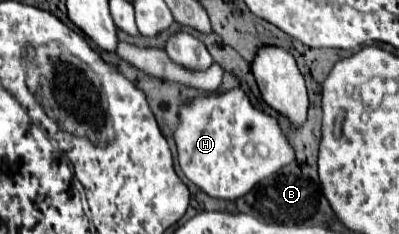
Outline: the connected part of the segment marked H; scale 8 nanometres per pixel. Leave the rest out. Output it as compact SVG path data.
M241 88L223 94L203 94L191 102L181 102L177 116L179 122L173 138L177 144L179 168L187 180L211 198L235 202L251 192L259 180L295 160L295 148L281 130L279 120L257 110Z

